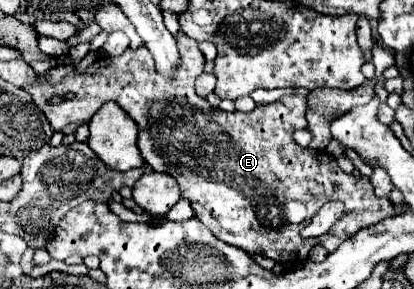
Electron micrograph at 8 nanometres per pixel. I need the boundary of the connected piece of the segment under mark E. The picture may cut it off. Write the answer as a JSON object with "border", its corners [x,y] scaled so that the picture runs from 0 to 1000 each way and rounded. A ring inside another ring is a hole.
{"border":[[[437,107],[423,121],[428,128],[428,163],[437,183],[437,218],[423,273],[403,287],[403,273],[384,273],[374,260],[374,225],[365,204],[365,183],[350,163],[336,163],[336,176],[307,170],[287,197],[234,197],[225,225],[205,239],[205,253],[171,253],[152,287],[143,294],[118,294],[118,287],[80,287],[65,301],[70,329],[80,336],[85,363],[109,391],[118,412],[123,439],[133,453],[147,453],[167,426],[215,426],[225,391],[254,356],[254,349],[278,349],[287,370],[312,391],[312,405],[336,433],[336,522],[350,550],[350,564],[370,592],[399,592],[418,606],[437,647],[437,675],[452,682],[466,709],[471,751],[500,779],[500,792],[534,834],[568,848],[606,882],[640,882],[650,896],[664,896],[669,910],[693,910],[693,820],[703,806],[713,834],[708,889],[742,889],[732,869],[722,869],[722,799],[732,779],[746,772],[746,758],[795,696],[829,696],[833,702],[833,737],[814,765],[814,799],[804,813],[790,806],[780,827],[766,827],[771,848],[790,855],[790,869],[804,869],[819,855],[819,841],[843,820],[843,785],[896,785],[935,751],[949,751],[959,737],[954,709],[940,689],[920,689],[901,668],[901,647],[891,619],[872,612],[857,619],[853,606],[838,606],[833,592],[819,585],[809,543],[780,522],[756,522],[722,509],[708,488],[708,460],[717,446],[742,439],[737,412],[737,329],[727,322],[693,322],[664,356],[650,363],[621,363],[606,391],[543,391],[534,377],[519,377],[500,356],[500,343],[481,336],[466,301],[471,260],[490,253],[495,197],[481,176],[481,149]],[[176,315],[181,336],[157,343],[157,329]],[[123,336],[152,336],[147,356],[123,356]]]}

